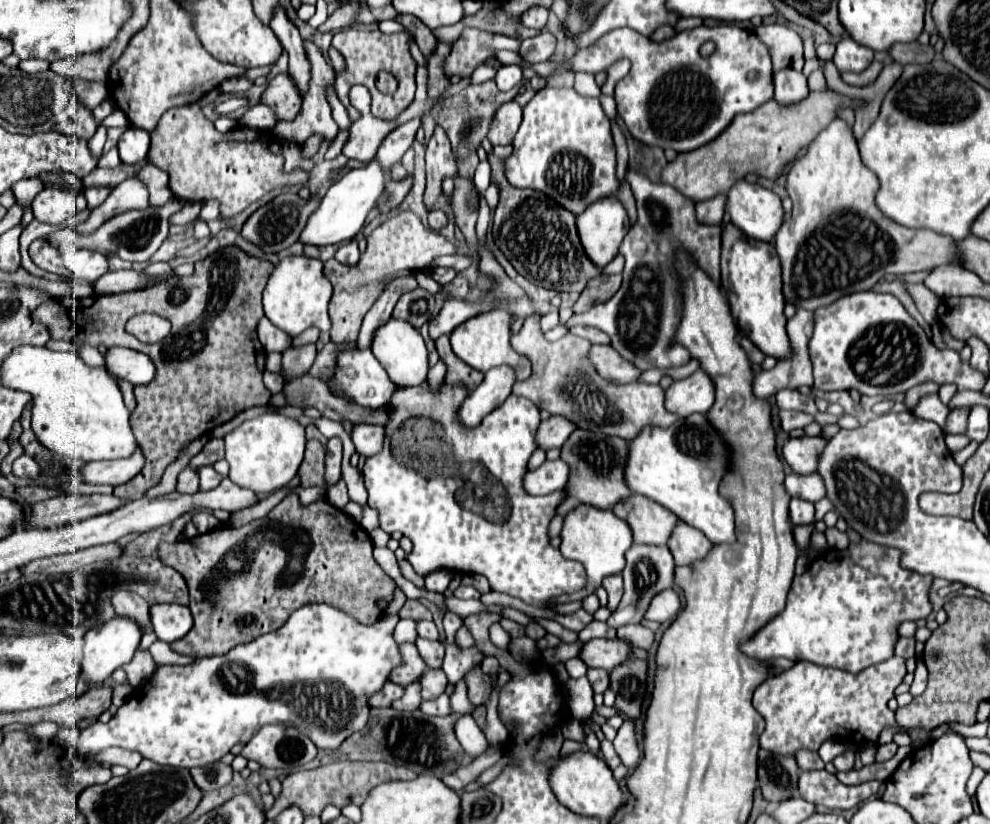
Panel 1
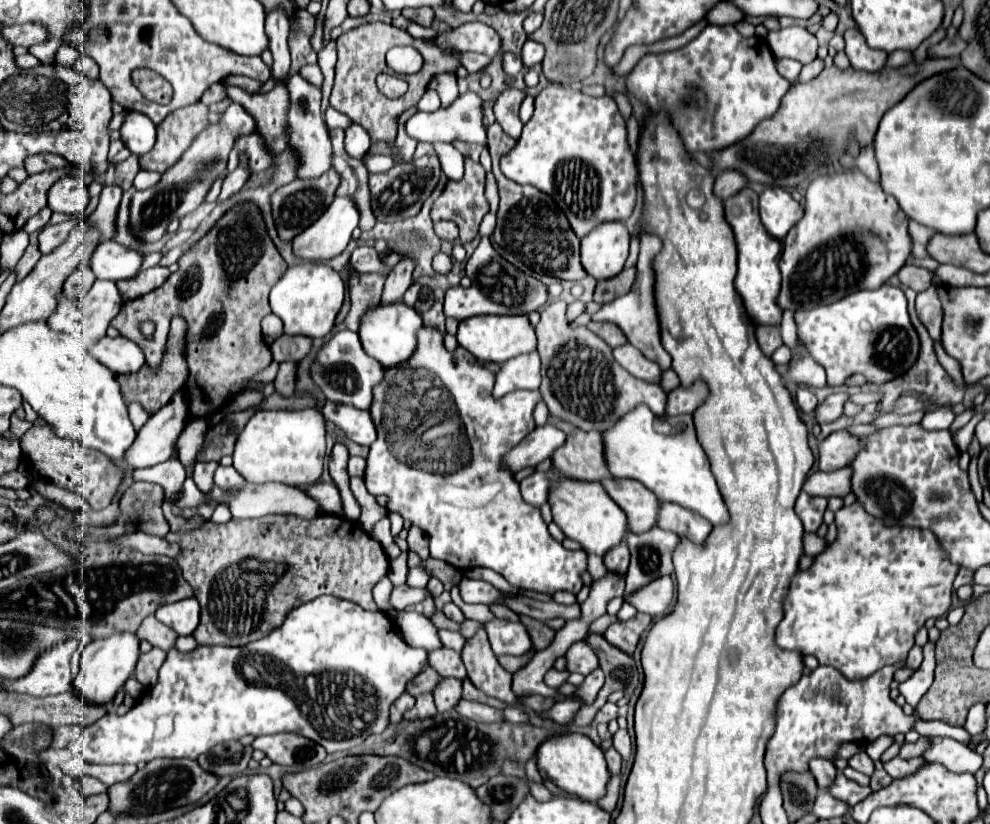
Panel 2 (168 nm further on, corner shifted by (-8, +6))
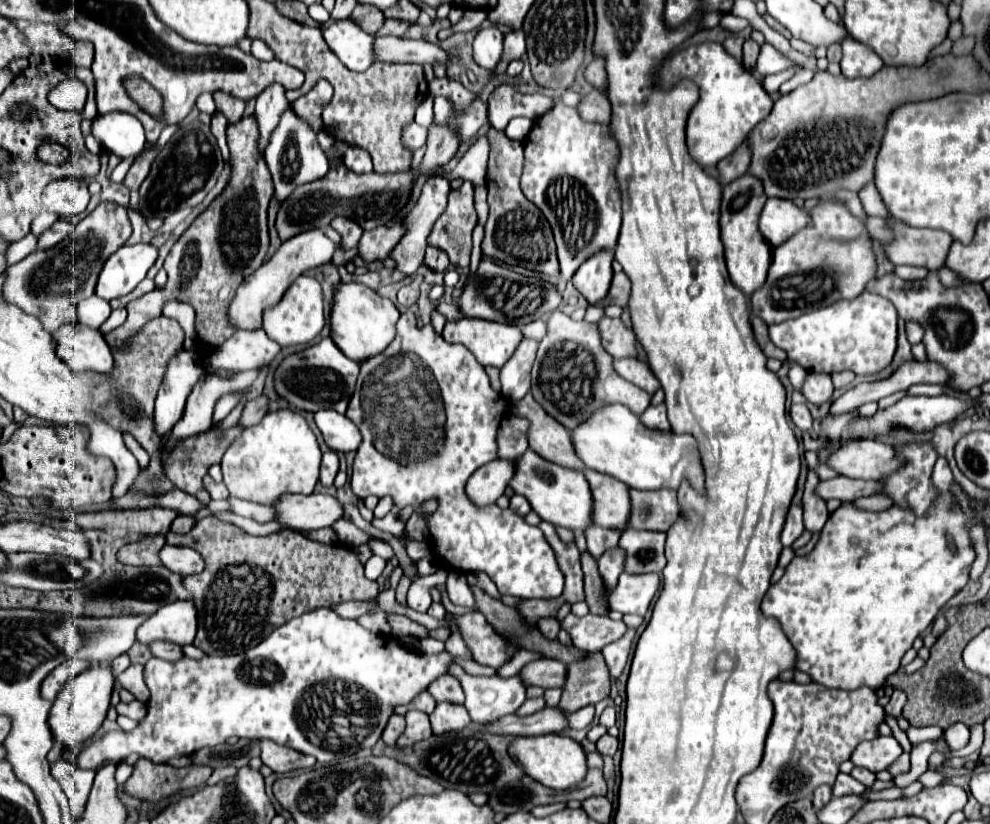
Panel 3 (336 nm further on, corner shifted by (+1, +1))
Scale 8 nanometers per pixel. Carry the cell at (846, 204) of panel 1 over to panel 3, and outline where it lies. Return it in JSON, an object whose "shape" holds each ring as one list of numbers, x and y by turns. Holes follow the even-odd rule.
{"shape":[[825,201,817,207,813,207,809,211,809,215,811,215,813,223,805,231,799,231,787,243,775,247,771,267,769,267,769,273,767,273,763,287,757,289,755,293,751,293,751,297,749,297,751,315,761,317,767,325,783,323,787,319,801,317,809,311,829,307,841,299,851,301,853,297,861,295,865,291,867,281,875,277,875,257,871,251,871,243,867,239,867,229,857,217,851,215,851,211,845,205]]}

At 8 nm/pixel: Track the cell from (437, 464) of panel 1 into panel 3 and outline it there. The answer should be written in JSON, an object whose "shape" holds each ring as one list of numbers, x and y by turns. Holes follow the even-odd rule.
{"shape":[[405,311,397,321,397,335,393,343,383,353,361,361,359,367,356,389,345,413,359,427,363,437,353,461,353,493,357,497,391,495,395,505,399,507,419,507,425,499,437,497,439,509,429,517,429,533,435,545,433,551,441,561,447,561,451,567,461,569,465,573,485,571,503,595,513,595,521,599,559,597,563,593,563,573,559,571,555,553,547,545,541,529,527,525,511,509,499,509,497,505,475,509,475,505,465,497,465,483,471,477,471,473,481,465,497,459,497,427,509,409,509,403,499,401,499,393,491,389,489,377,485,369,477,363,475,355,465,345,447,343,439,333,435,333,431,325,421,327,415,321,415,313],[391,349,399,349,399,353,391,355],[379,361,383,361,383,365,379,365]]}

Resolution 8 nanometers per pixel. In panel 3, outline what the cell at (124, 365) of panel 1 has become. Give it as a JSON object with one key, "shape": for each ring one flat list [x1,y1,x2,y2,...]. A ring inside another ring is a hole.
{"shape":[[63,325,53,331,55,353,73,371,109,371,113,367,111,349,99,329,77,325]]}

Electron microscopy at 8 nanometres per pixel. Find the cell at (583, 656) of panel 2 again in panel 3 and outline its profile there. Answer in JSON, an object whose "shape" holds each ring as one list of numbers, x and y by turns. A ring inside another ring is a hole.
{"shape":[[539,659,539,661,531,661,527,663,521,671,519,677,521,681,525,681,523,685,531,687,543,687,543,689,553,689,553,687,561,687,565,683,565,663,561,661,553,661,553,659]]}

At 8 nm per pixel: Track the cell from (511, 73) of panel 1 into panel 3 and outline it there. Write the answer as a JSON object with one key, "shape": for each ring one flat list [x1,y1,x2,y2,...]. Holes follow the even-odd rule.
{"shape":[[497,27,479,29,473,39,473,59,483,69,493,69,503,53,503,33]]}

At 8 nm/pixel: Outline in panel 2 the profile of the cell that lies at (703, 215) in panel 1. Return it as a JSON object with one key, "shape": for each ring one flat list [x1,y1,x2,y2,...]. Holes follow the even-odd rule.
{"shape":[[722,172,714,182,714,194,720,200,728,200,730,196,738,194,746,186,746,178,738,176,738,172]]}

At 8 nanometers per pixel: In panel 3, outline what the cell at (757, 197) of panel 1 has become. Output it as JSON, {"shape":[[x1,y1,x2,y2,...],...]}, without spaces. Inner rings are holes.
{"shape":[[767,199,759,229,763,237,773,245,781,245,789,241,799,229,805,229,809,225,811,217,805,209,799,209,793,201,787,199]]}

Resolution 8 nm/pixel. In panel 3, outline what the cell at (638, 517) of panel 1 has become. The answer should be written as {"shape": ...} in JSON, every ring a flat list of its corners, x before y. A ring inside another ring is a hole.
{"shape":[[585,469,585,477,593,495,593,523,599,527,625,531,631,509,629,487,605,473,591,469]]}

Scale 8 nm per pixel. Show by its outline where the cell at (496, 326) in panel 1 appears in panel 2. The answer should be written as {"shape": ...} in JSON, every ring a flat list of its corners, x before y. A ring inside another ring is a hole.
{"shape":[[472,316,458,324,458,344,482,362,506,362,518,354,536,352,536,334,526,316]]}

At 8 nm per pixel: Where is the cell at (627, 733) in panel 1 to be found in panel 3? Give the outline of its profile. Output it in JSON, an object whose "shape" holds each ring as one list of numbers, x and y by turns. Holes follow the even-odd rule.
{"shape":[[605,733,595,745,597,745,597,751,601,755,615,755,615,751,619,747,619,741,617,741,617,737,611,737,609,733]]}

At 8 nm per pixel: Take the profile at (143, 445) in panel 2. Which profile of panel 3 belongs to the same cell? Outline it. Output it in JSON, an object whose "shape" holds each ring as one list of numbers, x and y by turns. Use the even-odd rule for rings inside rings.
{"shape":[[181,347,169,359,155,401,155,425,159,435,167,435,181,419,185,401,203,373,205,371,201,367,201,359,195,351]]}

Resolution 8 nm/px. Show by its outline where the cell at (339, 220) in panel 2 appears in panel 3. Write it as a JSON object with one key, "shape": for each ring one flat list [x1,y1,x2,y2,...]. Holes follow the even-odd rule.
{"shape":[[321,229,305,231,305,233,299,233,297,237,291,237,289,241,285,241,269,261,265,261,253,275,249,275,237,287,237,293,235,293,235,297,229,305,229,323,231,323,231,327,239,329,239,331,257,331,257,329,261,329,265,309,269,309,271,305,277,305,277,301,281,301,281,297,289,289,289,285,299,275,303,275,309,269,315,269,315,267,321,267,321,265,329,263,335,249,337,249,337,245,331,239,327,239]]}

